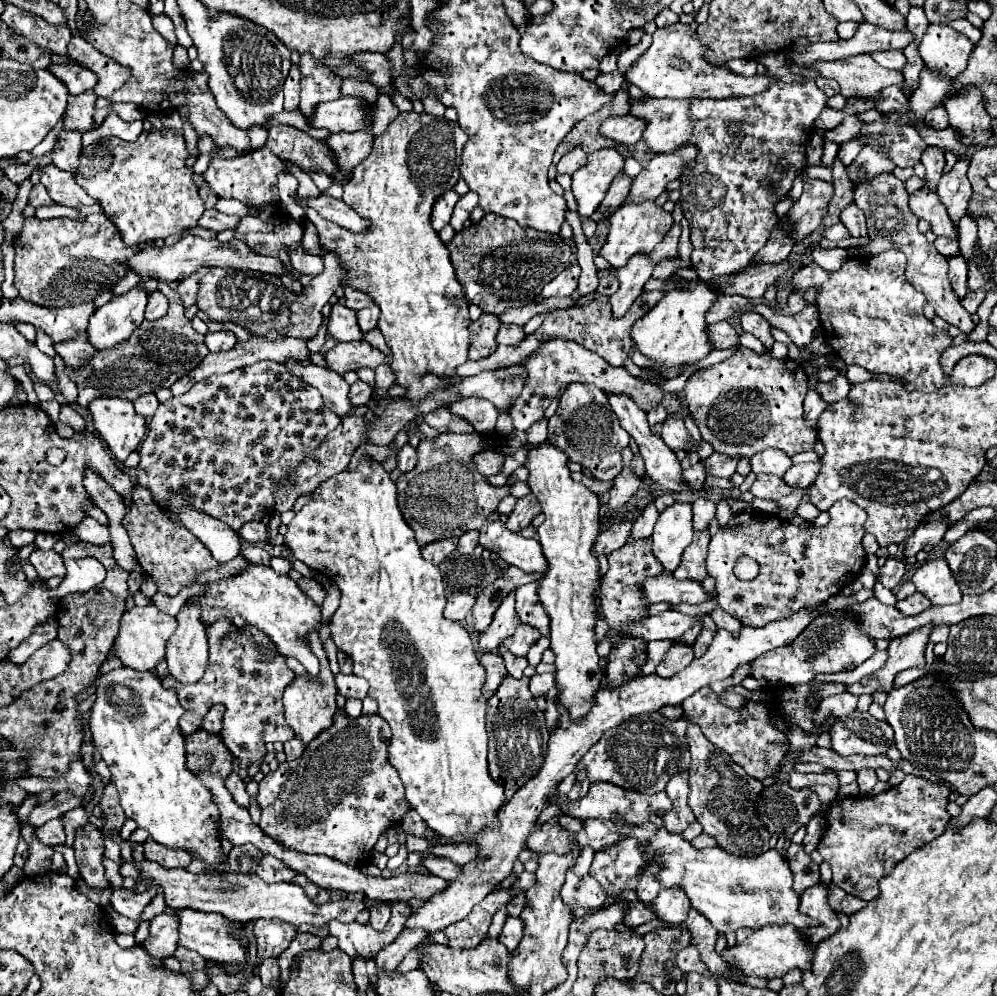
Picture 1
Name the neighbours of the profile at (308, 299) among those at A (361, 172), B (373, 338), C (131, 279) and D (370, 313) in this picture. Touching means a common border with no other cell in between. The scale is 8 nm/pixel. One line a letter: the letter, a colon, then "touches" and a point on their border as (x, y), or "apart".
A: touches (339, 266)
B: apart
C: apart
D: apart

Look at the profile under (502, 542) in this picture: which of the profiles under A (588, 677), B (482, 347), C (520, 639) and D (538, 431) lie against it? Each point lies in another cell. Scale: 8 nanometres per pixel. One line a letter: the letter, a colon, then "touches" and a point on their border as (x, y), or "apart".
A: touches (544, 556)
B: apart
C: apart
D: apart

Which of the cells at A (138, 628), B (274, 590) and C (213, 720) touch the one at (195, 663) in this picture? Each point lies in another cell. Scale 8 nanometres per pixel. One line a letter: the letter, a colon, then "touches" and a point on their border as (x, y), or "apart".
A: touches (169, 637)
B: touches (200, 612)
C: apart

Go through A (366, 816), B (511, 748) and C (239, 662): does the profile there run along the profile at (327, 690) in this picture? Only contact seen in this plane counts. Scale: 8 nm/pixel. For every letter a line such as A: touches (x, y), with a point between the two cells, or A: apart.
A: touches (324, 730)
B: apart
C: touches (283, 708)

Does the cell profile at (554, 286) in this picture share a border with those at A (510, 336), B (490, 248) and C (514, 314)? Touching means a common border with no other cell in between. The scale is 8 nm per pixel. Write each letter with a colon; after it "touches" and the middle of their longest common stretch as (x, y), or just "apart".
A: apart
B: touches (554, 278)
C: touches (554, 296)

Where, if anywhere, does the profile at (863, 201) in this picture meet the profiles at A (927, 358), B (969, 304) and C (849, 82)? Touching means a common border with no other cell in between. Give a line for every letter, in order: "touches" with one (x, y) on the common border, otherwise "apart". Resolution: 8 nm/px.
A: touches (905, 272)
B: touches (964, 308)
C: apart

